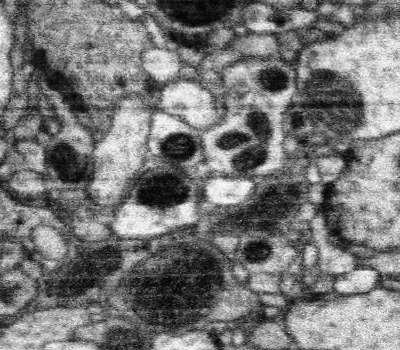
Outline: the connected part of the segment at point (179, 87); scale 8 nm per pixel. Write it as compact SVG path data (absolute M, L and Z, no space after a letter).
M195 77L167 82L160 90L155 109L178 116L199 130L217 125L221 120L216 112L215 96Z

